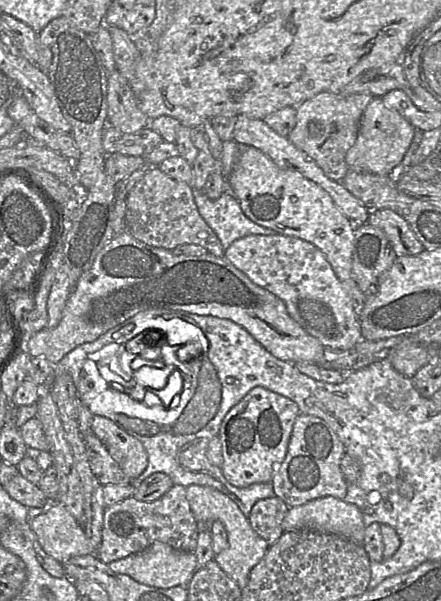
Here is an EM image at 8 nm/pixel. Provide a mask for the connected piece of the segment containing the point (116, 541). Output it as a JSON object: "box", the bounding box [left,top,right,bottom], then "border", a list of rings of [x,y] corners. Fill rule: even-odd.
{"box":[95,485,198,564],"border":[[[173,485],[161,498],[143,502],[133,496],[104,510],[102,541],[95,555],[105,564],[137,554],[155,542],[168,544],[181,552],[194,552],[197,547],[198,522],[187,500],[187,488]]]}

